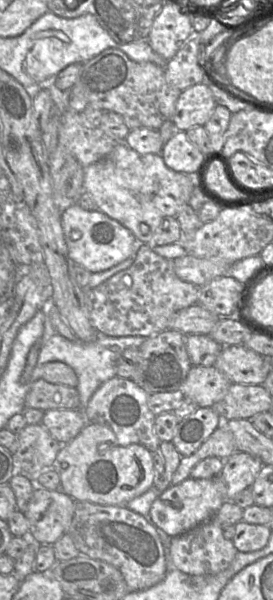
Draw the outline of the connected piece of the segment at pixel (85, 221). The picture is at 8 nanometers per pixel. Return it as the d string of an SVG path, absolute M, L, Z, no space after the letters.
M73 202L62 211L61 224L69 257L76 265L82 266L92 273L118 265L128 259L133 252L133 244L136 239L133 233L100 210L84 210Z

